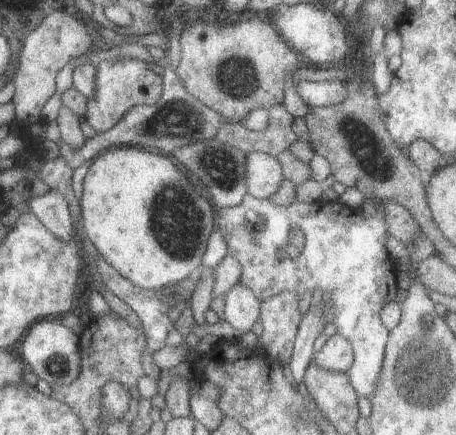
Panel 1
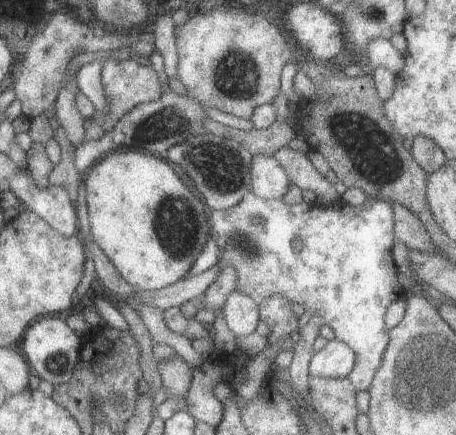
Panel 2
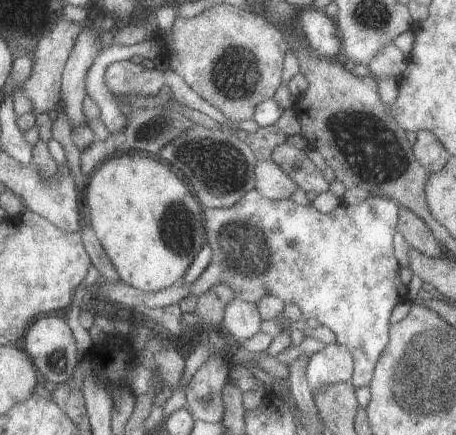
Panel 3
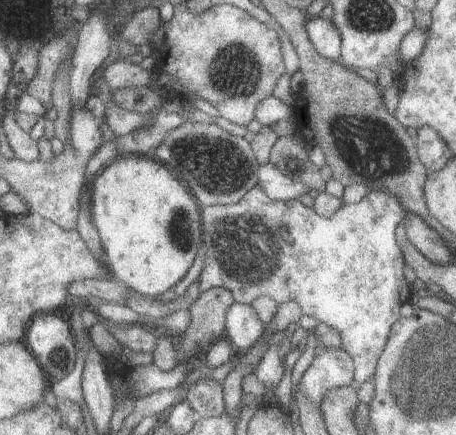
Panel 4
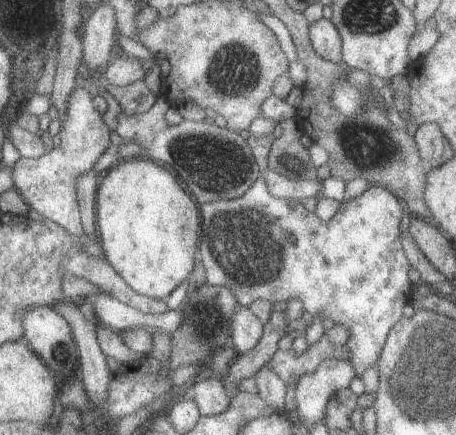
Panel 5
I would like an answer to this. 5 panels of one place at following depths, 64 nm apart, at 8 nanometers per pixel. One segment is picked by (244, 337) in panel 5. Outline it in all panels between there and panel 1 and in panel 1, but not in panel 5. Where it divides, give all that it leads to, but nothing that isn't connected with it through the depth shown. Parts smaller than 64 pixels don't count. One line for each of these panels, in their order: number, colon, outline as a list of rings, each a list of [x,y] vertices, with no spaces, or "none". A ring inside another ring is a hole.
1: [[[237,284],[227,294],[225,300],[227,300],[225,320],[243,334],[251,332],[253,324],[257,320],[261,320],[261,314],[263,314],[261,300],[253,294],[253,290],[243,286],[243,284]]]
2: [[[233,292],[225,304],[225,320],[229,330],[235,336],[251,338],[257,336],[257,324],[261,318],[261,304],[257,304],[253,298],[249,298],[243,292]]]
3: [[[233,298],[233,302],[227,306],[225,330],[237,346],[243,346],[245,340],[257,338],[257,334],[261,334],[261,322],[263,318],[257,304]]]
4: [[[233,304],[227,314],[227,338],[239,348],[249,352],[267,334],[267,324],[251,304]]]

